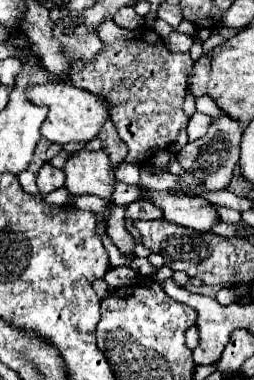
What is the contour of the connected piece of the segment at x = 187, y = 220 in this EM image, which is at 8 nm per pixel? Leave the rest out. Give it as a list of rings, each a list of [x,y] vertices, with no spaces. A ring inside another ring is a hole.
[[[143,191],[141,197],[153,199],[163,209],[163,219],[195,231],[211,231],[221,219],[217,209],[203,197],[179,197],[169,191]]]

